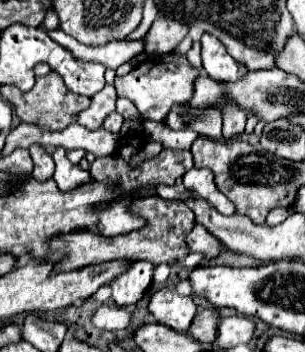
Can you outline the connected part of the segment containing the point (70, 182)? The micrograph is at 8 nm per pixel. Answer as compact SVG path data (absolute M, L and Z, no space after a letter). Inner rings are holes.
M57 148L53 152L53 160L55 160L55 174L53 180L57 182L61 192L71 192L73 188L81 188L81 184L93 184L95 180L89 176L87 170L81 170L79 166L71 164L65 156L63 148Z

